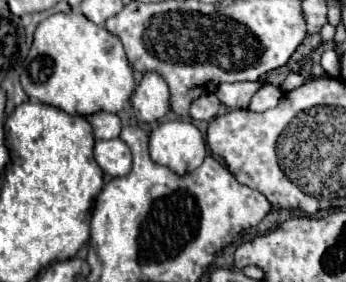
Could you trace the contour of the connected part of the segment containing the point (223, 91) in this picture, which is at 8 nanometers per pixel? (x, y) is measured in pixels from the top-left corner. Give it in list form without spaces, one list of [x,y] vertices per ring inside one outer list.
[[[243,81],[243,83],[221,83],[215,91],[217,99],[235,109],[245,109],[253,93],[261,87],[261,81]]]

